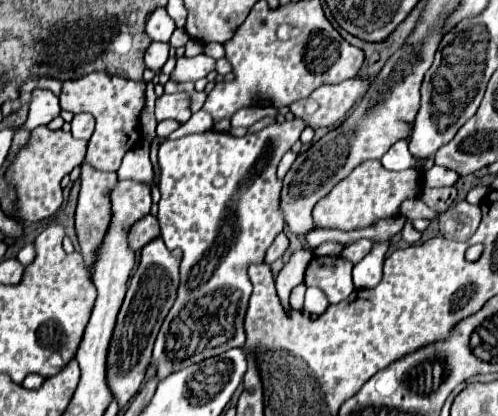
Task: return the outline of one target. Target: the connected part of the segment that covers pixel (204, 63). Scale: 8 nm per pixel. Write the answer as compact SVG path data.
M198 54L198 56L180 56L176 62L174 72L170 74L170 80L174 82L188 82L188 80L198 80L204 78L210 70L214 70L214 58L206 56L206 54Z

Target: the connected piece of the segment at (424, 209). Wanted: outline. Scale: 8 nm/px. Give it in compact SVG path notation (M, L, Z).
M406 200L400 208L400 214L406 218L436 218L436 212L430 210L422 200Z

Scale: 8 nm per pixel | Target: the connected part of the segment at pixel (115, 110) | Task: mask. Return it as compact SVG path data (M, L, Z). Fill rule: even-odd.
M92 72L78 80L66 80L60 94L62 110L72 114L90 112L96 118L96 130L88 142L88 152L84 162L94 168L120 168L122 156L142 138L142 132L136 124L136 116L144 106L144 84L124 80L118 76L108 76L104 72Z

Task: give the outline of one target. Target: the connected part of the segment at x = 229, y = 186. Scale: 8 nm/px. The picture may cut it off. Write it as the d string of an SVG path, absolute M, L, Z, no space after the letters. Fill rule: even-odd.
M288 118L284 124L272 124L256 134L246 134L242 138L230 136L226 132L208 130L202 134L188 134L178 140L166 140L158 148L160 164L160 202L158 220L166 246L178 246L184 252L180 264L180 288L174 306L162 322L154 344L156 376L164 376L182 370L184 366L202 362L210 356L224 354L230 348L244 346L244 314L248 308L250 278L248 266L262 264L266 250L274 238L282 232L284 222L278 210L278 198L282 180L276 176L278 162L286 150L300 138L304 130L304 120ZM216 178L222 178L218 186Z

